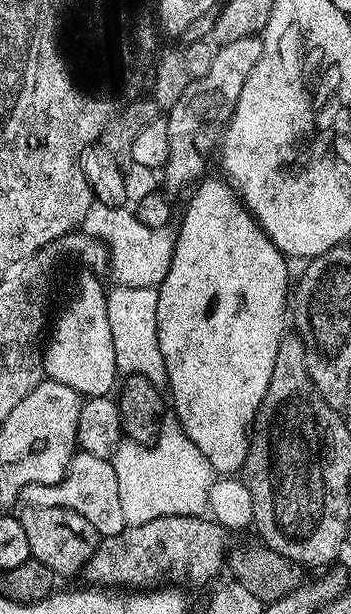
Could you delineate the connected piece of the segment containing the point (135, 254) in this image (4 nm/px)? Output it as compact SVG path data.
M94 201L81 225L82 233L109 246L109 264L116 285L125 287L160 287L170 271L176 235L170 227L149 229L128 207Z

